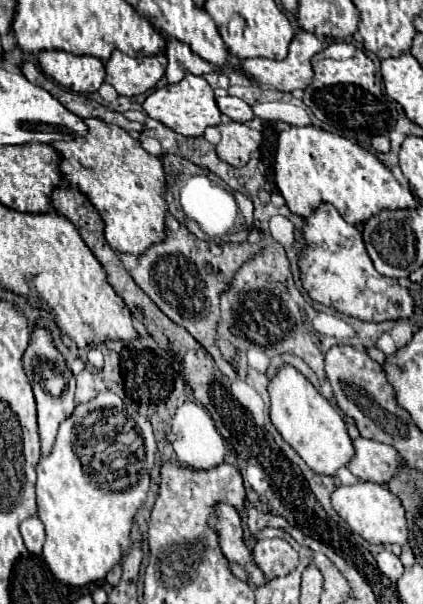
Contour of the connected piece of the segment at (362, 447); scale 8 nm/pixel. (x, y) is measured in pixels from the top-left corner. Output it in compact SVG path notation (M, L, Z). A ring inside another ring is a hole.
M359 436L353 440L353 446L355 446L355 456L349 460L347 468L359 480L387 484L401 466L401 458L397 450L389 444Z

